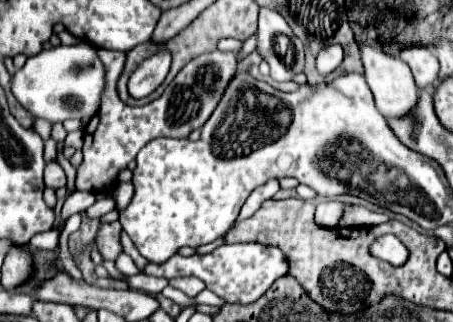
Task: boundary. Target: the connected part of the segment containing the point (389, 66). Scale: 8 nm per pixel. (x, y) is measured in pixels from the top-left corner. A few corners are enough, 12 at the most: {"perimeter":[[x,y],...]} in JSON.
{"perimeter":[[361,45],[365,79],[387,119],[411,115],[419,87],[409,65]]}

